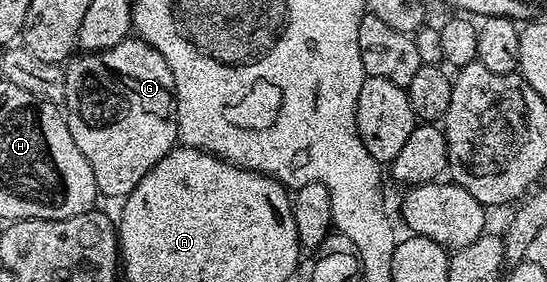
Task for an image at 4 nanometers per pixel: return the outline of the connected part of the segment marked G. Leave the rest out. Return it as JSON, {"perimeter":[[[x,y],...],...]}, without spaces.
{"perimeter":[[[127,38],[103,52],[71,55],[65,70],[64,115],[72,142],[88,158],[99,193],[125,198],[179,143],[172,70],[162,55],[140,38]]]}

